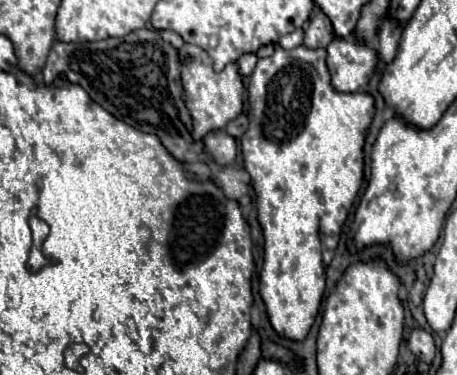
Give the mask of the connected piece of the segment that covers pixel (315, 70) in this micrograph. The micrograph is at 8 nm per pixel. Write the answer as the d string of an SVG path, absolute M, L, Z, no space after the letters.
M273 44L273 48L275 50L271 56L259 58L259 62L251 74L249 86L247 86L247 92L249 92L249 112L247 112L249 128L241 136L241 152L243 152L243 160L245 160L245 170L253 178L253 188L257 192L257 210L259 210L257 218L263 226L263 236L265 236L265 262L263 262L263 270L261 270L259 290L261 290L263 302L267 306L267 314L271 318L271 326L275 328L275 332L289 338L289 340L303 340L307 336L317 312L319 312L319 304L321 304L321 298L325 292L325 268L335 254L335 248L337 248L339 236L341 236L341 228L347 220L347 214L349 214L353 200L355 200L355 196L361 188L361 182L363 182L363 170L365 170L363 144L365 144L365 136L369 132L369 126L371 126L371 120L375 114L375 100L371 94L365 94L365 92L343 94L331 86L331 74L329 74L327 64L325 64L325 58L327 58L325 48L307 50L307 46L297 46L293 50L283 50L279 44Z

